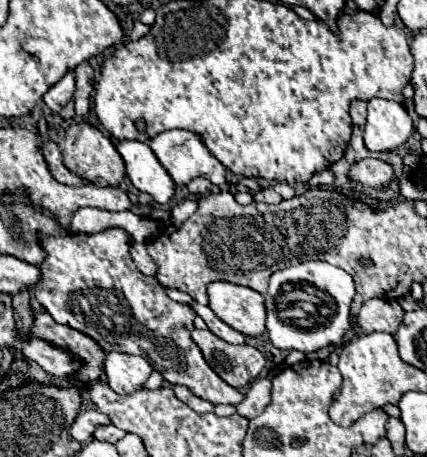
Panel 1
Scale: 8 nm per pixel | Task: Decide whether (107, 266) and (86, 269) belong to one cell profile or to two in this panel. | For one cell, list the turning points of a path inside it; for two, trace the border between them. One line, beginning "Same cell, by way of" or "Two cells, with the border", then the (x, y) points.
Same cell, by way of (92, 259)

